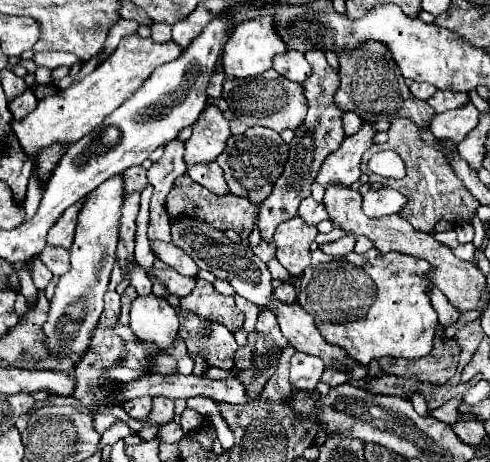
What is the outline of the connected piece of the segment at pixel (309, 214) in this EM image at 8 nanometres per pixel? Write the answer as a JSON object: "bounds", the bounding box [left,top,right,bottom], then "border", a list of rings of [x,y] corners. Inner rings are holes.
{"bounds":[297,196,329,226],"border":[[[311,196],[301,202],[297,214],[299,214],[299,218],[301,218],[303,222],[309,222],[311,226],[317,224],[317,222],[321,222],[321,220],[327,220],[327,218],[329,218],[323,202],[315,202]]]}

